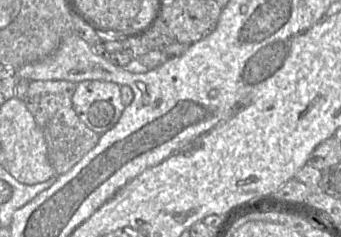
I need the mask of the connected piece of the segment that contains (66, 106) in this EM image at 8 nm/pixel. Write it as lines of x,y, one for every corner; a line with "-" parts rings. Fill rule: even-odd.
66,80
31,81
23,100
44,135
48,159
57,176
70,171
100,139
100,135
89,129
73,108
72,97
76,88
77,83

